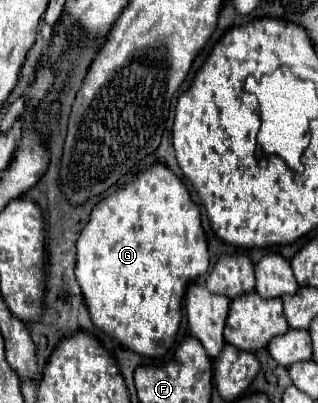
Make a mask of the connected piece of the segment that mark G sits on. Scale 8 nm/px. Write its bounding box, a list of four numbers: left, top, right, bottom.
[75,163,209,359]

